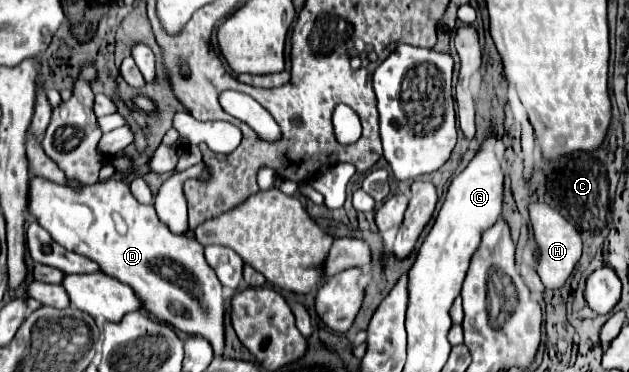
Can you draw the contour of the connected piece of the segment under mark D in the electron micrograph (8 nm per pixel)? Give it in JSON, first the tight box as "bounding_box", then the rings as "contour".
{"bounding_box":[29,176,223,356],"contour":[[[41,176],[31,178],[29,182],[29,212],[37,218],[37,222],[55,238],[57,244],[65,246],[71,252],[87,256],[99,262],[101,272],[119,278],[127,286],[131,286],[139,298],[145,298],[145,310],[155,314],[159,320],[169,322],[177,330],[187,334],[203,336],[211,342],[215,356],[223,352],[223,286],[213,274],[211,266],[203,256],[203,246],[191,236],[173,234],[155,214],[153,206],[141,206],[131,190],[129,184],[121,180],[109,178],[107,182],[97,182],[93,186],[69,188],[49,182]]]}

